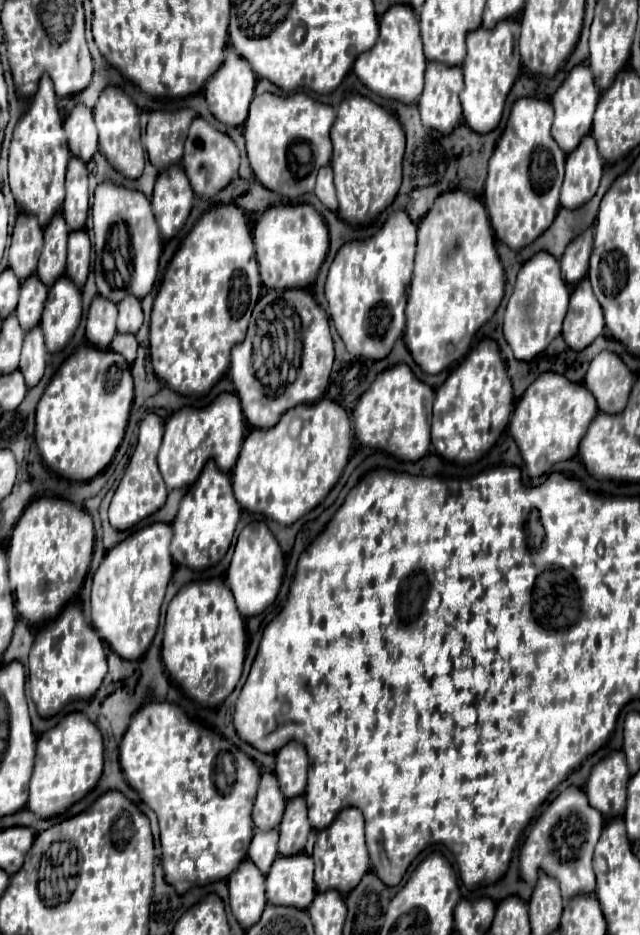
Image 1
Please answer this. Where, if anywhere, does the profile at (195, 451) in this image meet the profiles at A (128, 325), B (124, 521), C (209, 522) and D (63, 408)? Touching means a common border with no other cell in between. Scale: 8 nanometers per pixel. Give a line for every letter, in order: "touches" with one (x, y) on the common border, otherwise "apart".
A: apart
B: touches (157, 457)
C: touches (204, 466)
D: apart

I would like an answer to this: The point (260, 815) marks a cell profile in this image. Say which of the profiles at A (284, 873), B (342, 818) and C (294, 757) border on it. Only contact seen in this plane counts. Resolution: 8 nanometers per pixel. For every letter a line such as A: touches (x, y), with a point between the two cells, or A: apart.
A: apart
B: apart
C: touches (279, 786)

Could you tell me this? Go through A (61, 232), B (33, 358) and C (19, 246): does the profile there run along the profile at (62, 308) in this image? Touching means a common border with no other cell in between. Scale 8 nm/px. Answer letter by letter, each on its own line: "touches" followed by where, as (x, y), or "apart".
A: touches (57, 279)
B: touches (43, 339)
C: apart

